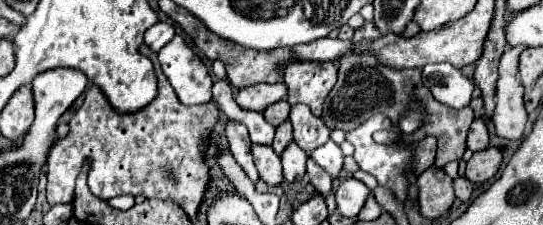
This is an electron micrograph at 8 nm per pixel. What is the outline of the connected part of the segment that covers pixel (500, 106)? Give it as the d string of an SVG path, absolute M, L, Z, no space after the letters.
M511 47L499 63L493 123L499 137L519 141L525 133L527 113L523 107L523 85L519 81L519 55L523 47Z

